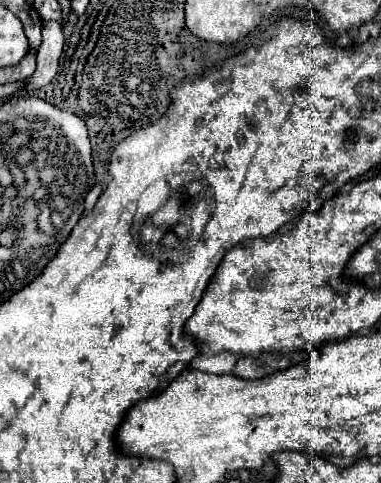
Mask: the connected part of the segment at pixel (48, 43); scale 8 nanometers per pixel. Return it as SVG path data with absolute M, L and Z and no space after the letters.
M47 21L43 23L43 43L37 51L37 69L27 79L27 93L33 93L35 89L45 87L53 81L59 65L59 57L63 51L63 31L61 23Z

